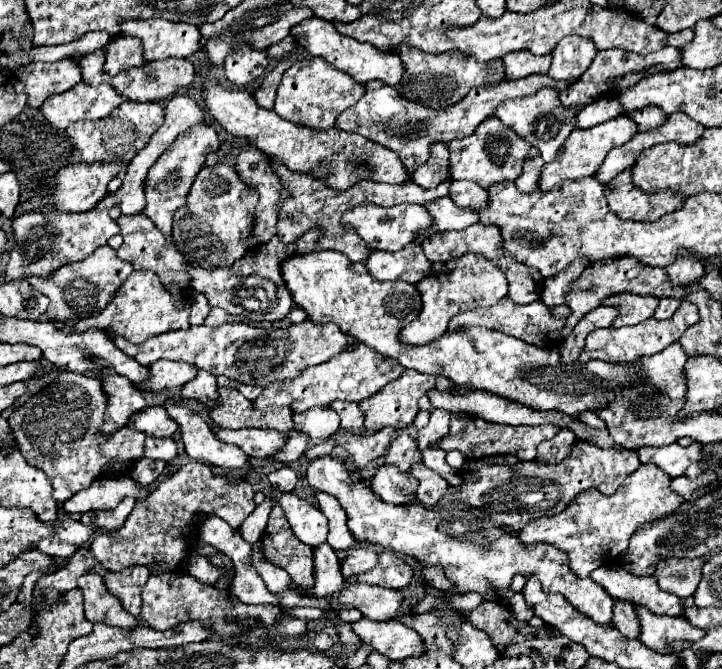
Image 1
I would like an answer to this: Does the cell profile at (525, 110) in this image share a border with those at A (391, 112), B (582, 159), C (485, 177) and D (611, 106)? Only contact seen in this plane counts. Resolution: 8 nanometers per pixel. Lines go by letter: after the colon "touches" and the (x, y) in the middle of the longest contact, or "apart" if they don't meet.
A: touches (524, 96)
B: touches (560, 147)
C: touches (517, 134)
D: touches (576, 117)

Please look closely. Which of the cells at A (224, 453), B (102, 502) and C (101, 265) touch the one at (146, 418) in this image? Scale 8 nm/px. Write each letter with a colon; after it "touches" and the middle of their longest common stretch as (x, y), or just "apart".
A: touches (171, 417)
B: apart
C: apart

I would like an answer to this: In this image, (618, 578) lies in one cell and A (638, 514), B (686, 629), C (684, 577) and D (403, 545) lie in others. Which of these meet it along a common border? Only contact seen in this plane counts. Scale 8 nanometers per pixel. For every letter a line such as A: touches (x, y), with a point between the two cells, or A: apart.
A: touches (602, 565)
B: touches (657, 613)
C: touches (664, 589)
D: touches (602, 587)

